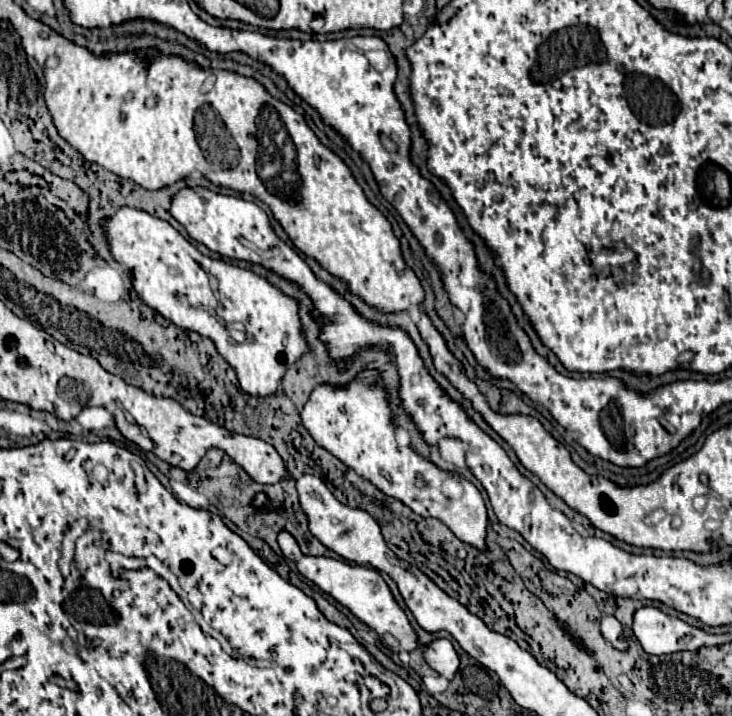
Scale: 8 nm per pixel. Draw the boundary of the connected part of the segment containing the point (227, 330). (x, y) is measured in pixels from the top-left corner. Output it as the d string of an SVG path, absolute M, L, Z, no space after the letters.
M123 206L114 213L114 217L102 219L102 231L110 245L110 253L118 263L124 263L132 275L132 287L138 297L162 317L172 321L174 325L196 331L214 341L218 353L224 361L236 371L242 391L252 397L270 397L282 385L282 377L288 365L296 363L296 359L306 351L306 343L300 335L300 319L298 319L298 305L296 301L284 297L280 291L254 275L248 269L240 269L228 265L224 261L210 259L202 255L190 241L186 241L172 225L150 217L147 212L128 206Z

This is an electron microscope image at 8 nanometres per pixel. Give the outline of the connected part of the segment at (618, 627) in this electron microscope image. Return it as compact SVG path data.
M604 617L602 619L602 635L604 635L604 639L608 639L616 649L620 649L620 651L628 651L628 641L624 639L624 635L622 635L622 623L616 619L616 617Z

